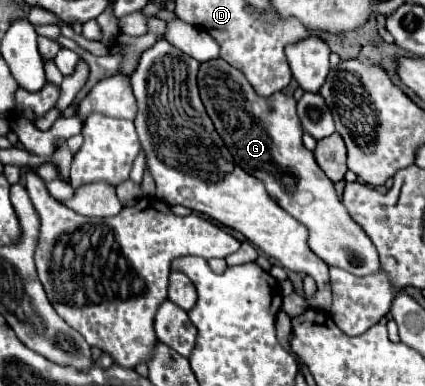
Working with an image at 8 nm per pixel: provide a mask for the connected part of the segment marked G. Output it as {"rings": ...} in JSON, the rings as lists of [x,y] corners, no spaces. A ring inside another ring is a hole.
{"rings":[[[222,58],[200,64],[198,90],[220,138],[228,146],[236,164],[248,174],[264,182],[266,192],[292,218],[302,222],[310,236],[308,248],[328,266],[348,270],[356,276],[368,276],[378,270],[378,254],[368,234],[350,218],[340,204],[334,182],[326,178],[314,162],[314,154],[302,144],[302,126],[296,114],[296,100],[286,94],[266,98],[266,128],[264,128],[264,98],[256,96],[240,70],[232,68]]]}

